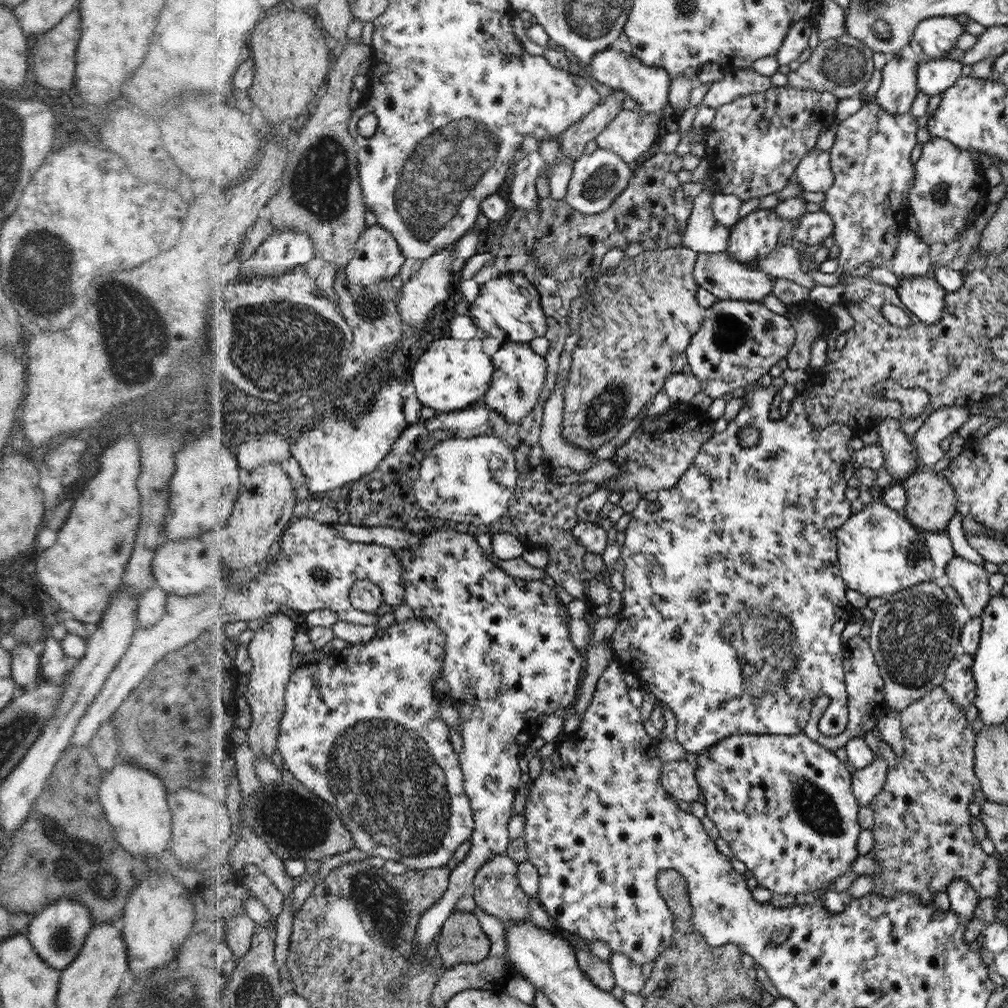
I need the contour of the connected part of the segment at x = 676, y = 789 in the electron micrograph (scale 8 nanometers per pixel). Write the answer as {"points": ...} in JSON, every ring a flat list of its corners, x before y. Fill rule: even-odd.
{"points":[[686,760,664,764,664,788,676,796,676,800,693,803,700,793,695,770]]}

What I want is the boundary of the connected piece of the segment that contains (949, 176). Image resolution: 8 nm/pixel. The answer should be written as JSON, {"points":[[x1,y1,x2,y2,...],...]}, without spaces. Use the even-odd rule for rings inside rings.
{"points":[[930,137,916,161,916,182,909,189,910,216,918,222,918,234,924,244,948,245,975,224,978,204,986,205,984,194,989,191,980,168,972,162,969,150,961,149,952,141]]}

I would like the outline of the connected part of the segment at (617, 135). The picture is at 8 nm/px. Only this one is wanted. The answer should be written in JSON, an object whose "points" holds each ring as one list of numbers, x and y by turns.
{"points":[[622,109,595,138,596,143,630,163,642,156,658,138,660,115]]}

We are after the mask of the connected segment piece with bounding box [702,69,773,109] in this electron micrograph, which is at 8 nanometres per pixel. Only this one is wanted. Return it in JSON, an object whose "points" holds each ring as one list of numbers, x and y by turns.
{"points":[[740,69,734,76,726,76,720,81,713,82,704,95,702,105,716,109,718,106,732,102,736,96,764,92,772,86,770,77,762,76,752,69,748,72]]}

